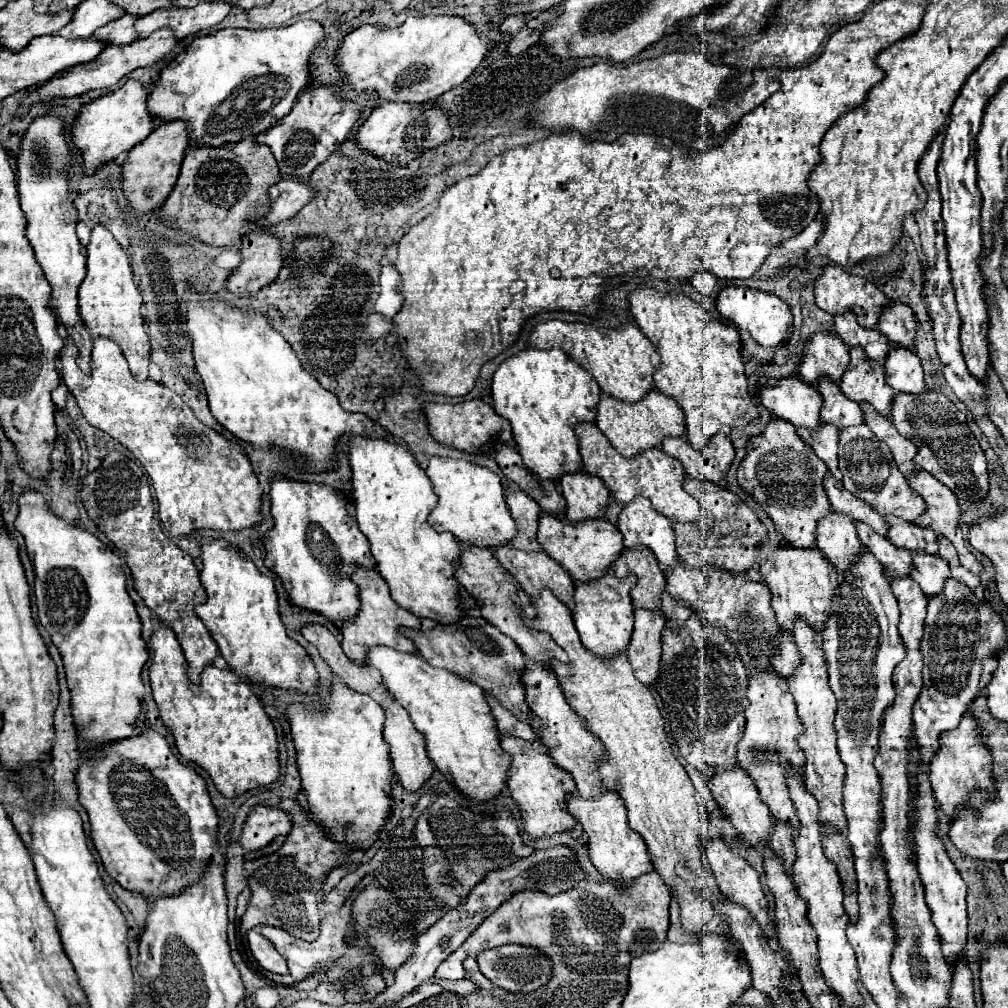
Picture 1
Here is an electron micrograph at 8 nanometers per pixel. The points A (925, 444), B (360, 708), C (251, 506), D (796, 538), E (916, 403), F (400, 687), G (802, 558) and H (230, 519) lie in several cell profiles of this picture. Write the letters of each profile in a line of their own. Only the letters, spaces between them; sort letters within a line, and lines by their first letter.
A E
B
C H
D
F
G

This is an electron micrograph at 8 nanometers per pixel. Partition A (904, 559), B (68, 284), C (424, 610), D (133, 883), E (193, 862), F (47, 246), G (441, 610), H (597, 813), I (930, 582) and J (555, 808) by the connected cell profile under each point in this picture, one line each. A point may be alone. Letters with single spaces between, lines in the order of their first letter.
A
B F
C G
D E
H
I
J

